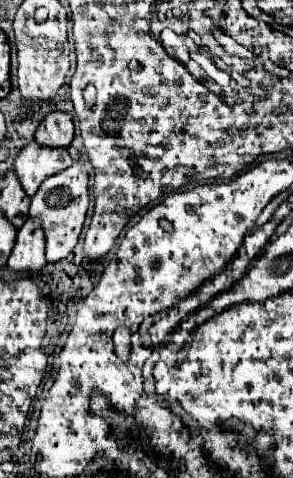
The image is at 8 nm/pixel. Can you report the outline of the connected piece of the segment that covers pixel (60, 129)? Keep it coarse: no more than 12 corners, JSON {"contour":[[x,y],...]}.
{"contour":[[52,112],[36,130],[38,144],[68,148],[74,138],[70,114]]}

